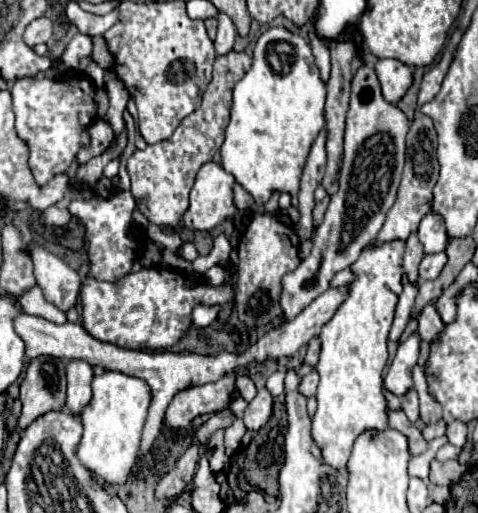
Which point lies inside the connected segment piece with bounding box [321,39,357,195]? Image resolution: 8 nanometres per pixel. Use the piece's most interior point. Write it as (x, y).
(339, 85)

